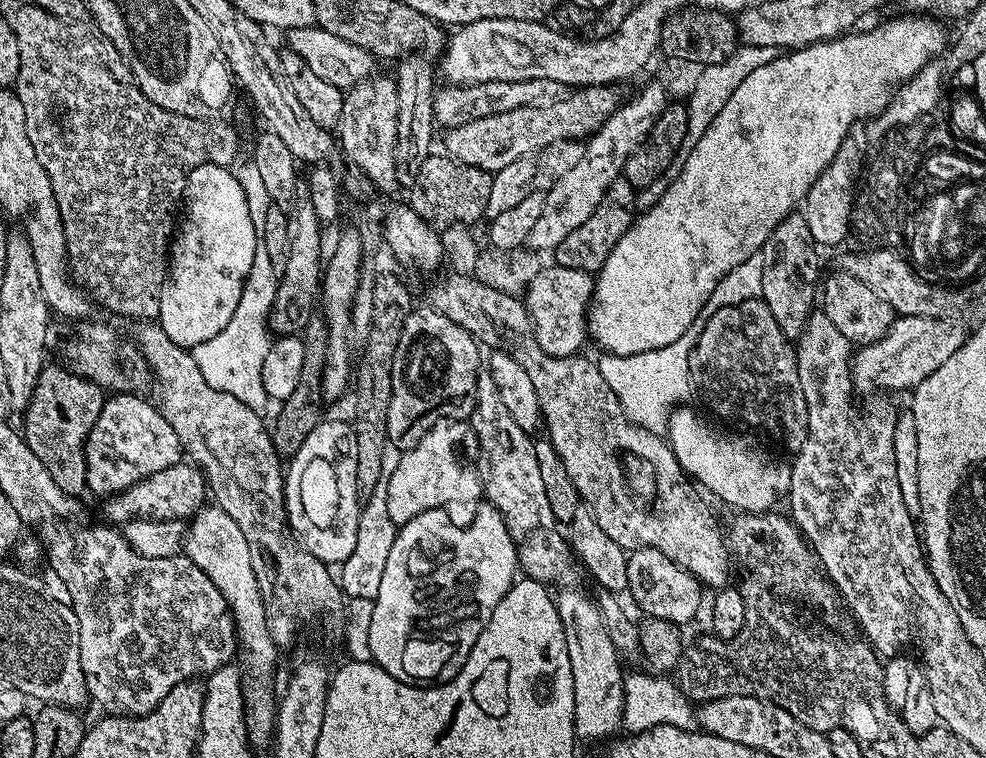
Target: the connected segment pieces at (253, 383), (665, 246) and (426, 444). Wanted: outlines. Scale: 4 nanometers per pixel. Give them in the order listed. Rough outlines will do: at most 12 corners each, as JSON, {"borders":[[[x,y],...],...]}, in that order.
{"borders":[[[252,263],[238,310],[190,350],[214,390],[259,413],[277,277]],[[894,43],[748,74],[595,273],[605,353],[670,346],[831,159]],[[463,419],[438,420],[386,476],[396,526],[460,488]]]}

